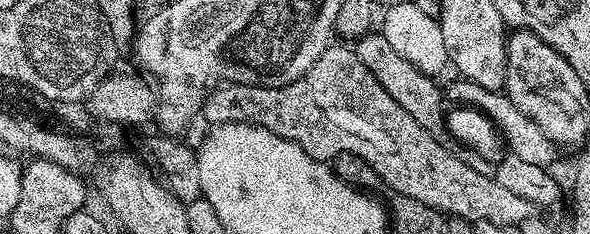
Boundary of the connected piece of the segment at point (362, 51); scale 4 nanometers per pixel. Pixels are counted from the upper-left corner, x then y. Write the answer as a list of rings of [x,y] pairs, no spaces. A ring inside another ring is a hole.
[[[372,32],[365,37],[358,39],[354,45],[354,52],[358,59],[369,68],[373,73],[374,79],[384,88],[397,104],[401,104],[403,111],[410,114],[417,124],[421,124],[433,140],[440,144],[441,148],[448,149],[449,152],[464,163],[470,169],[476,169],[482,175],[489,175],[494,182],[501,188],[508,189],[513,196],[519,196],[521,199],[530,203],[532,207],[549,208],[555,205],[561,198],[560,184],[549,174],[551,173],[546,167],[537,164],[526,163],[521,157],[513,153],[506,153],[501,163],[493,164],[489,160],[481,158],[476,150],[464,146],[460,141],[454,139],[448,132],[445,107],[445,96],[442,89],[434,83],[436,82],[430,75],[420,72],[413,67],[409,60],[402,59],[392,47],[389,40],[384,38],[381,32]]]

